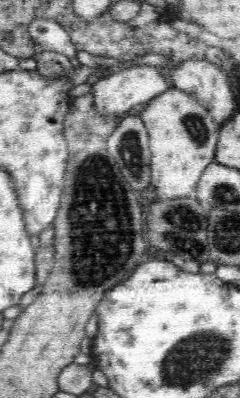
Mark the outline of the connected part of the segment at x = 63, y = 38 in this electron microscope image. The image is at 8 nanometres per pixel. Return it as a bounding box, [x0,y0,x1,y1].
[28,17,78,59]

